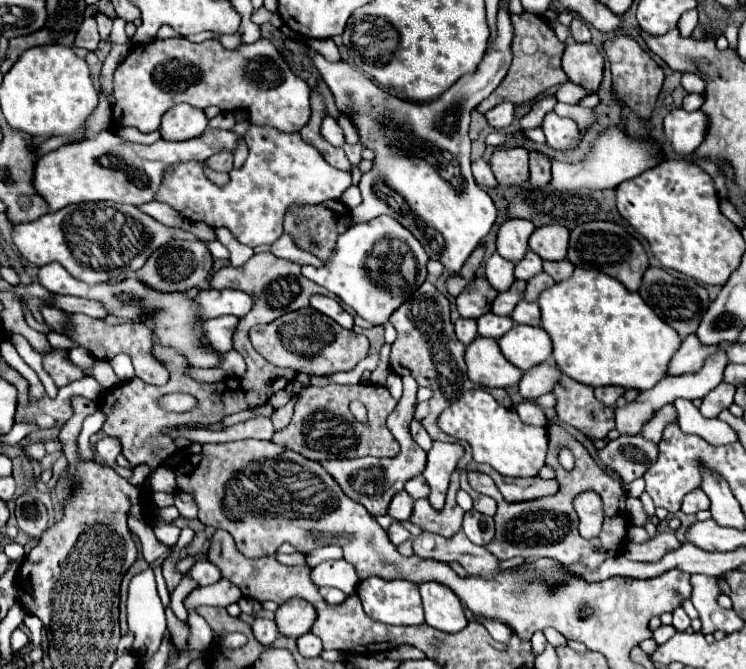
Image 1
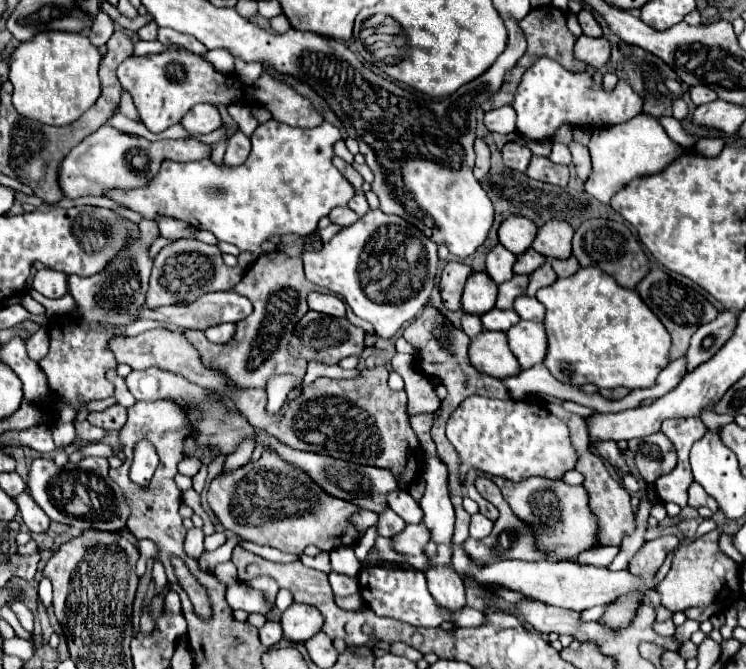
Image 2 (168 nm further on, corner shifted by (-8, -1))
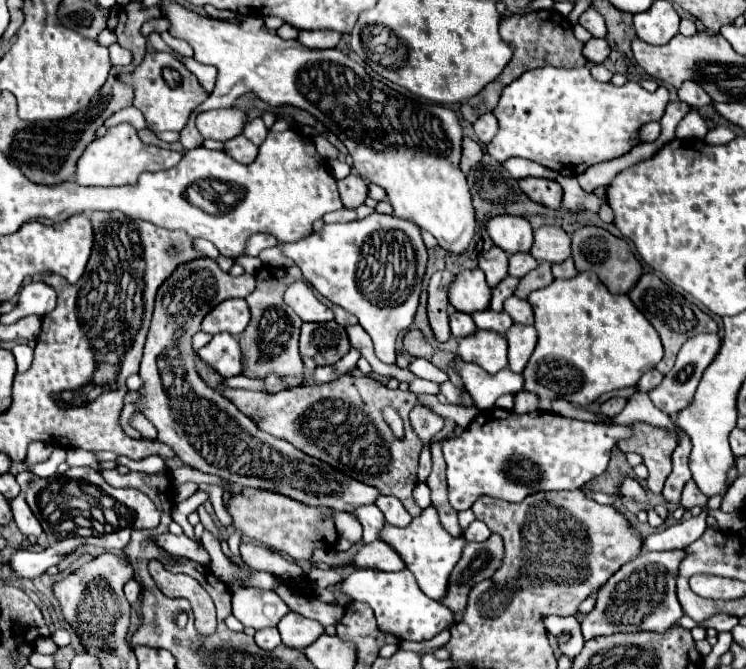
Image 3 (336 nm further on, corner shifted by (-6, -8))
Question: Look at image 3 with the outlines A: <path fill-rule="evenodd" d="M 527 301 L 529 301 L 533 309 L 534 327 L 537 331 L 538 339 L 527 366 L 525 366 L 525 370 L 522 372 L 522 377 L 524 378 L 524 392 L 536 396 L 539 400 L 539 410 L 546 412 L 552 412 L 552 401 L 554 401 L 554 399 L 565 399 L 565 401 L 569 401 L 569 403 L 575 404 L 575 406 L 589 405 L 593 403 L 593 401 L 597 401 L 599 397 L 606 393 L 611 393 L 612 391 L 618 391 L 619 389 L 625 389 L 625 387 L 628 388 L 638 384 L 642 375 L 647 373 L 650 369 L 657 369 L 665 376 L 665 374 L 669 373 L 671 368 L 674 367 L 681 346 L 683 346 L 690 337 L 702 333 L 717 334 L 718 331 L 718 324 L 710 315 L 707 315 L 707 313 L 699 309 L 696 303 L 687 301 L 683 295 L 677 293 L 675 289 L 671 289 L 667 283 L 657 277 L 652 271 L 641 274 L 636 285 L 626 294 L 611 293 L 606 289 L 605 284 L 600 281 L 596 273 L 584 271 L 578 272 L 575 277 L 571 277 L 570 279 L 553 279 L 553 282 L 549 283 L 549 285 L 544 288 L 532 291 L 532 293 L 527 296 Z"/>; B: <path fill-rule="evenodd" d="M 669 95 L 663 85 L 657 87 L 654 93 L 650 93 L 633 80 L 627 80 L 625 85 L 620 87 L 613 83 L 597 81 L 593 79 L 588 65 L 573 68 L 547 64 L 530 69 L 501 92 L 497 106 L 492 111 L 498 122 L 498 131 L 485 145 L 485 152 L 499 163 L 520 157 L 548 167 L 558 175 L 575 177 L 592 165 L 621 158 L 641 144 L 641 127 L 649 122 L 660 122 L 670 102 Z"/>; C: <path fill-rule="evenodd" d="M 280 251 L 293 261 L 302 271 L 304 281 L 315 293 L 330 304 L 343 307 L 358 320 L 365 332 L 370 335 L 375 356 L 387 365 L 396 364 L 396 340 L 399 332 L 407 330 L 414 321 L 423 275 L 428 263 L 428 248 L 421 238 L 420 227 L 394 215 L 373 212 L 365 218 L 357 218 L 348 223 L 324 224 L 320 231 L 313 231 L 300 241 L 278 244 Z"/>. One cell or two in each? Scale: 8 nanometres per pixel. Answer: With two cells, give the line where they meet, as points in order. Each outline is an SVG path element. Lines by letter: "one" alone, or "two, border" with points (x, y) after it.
A: two, border (626, 293), (634, 306), (656, 331), (661, 341), (663, 355), (655, 365), (656, 368)
B: one
C: one

